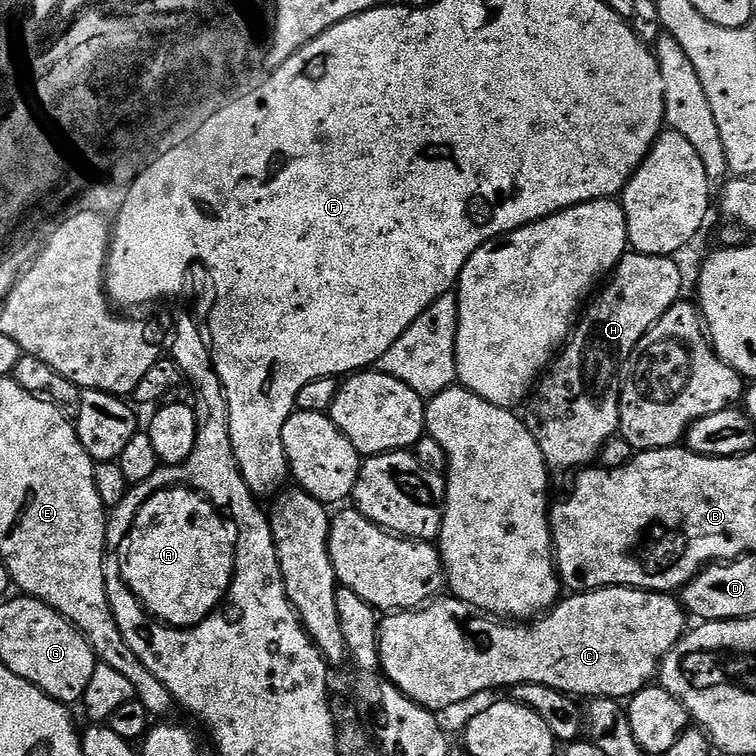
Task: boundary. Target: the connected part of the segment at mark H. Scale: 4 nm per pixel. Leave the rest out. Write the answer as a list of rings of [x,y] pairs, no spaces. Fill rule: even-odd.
[[[633,251],[625,254],[607,281],[608,289],[591,301],[592,309],[590,304],[546,375],[535,385],[527,401],[526,423],[549,465],[561,464],[564,468],[576,469],[591,465],[599,457],[604,443],[617,435],[620,426],[622,360],[616,356],[631,356],[640,339],[664,317],[666,310],[681,299],[680,287],[684,284],[684,276],[676,262],[670,256],[647,256]]]

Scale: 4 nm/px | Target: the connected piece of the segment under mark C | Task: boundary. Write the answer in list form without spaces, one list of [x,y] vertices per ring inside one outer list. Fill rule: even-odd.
[[[595,588],[593,592],[577,592],[563,597],[543,618],[533,619],[531,622],[509,622],[504,618],[497,618],[491,614],[485,614],[480,609],[470,606],[466,602],[455,598],[436,598],[424,605],[423,608],[413,608],[411,612],[394,612],[385,615],[380,620],[380,667],[387,680],[406,698],[418,702],[424,708],[441,710],[451,704],[464,704],[491,688],[511,689],[517,684],[545,684],[559,692],[566,692],[573,697],[581,698],[631,698],[643,688],[653,683],[654,677],[659,673],[660,662],[664,655],[686,635],[684,628],[684,616],[686,609],[675,595],[666,592],[645,592],[643,588]]]

